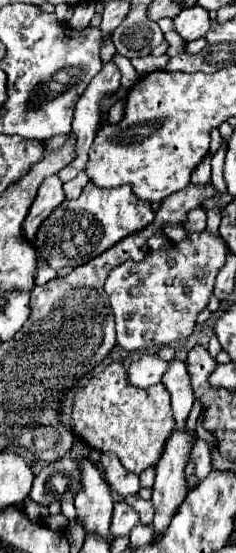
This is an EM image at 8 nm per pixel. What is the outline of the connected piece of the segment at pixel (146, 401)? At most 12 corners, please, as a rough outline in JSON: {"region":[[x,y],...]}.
{"region":[[115,360],[73,396],[71,434],[135,474],[171,436],[163,384]]}

